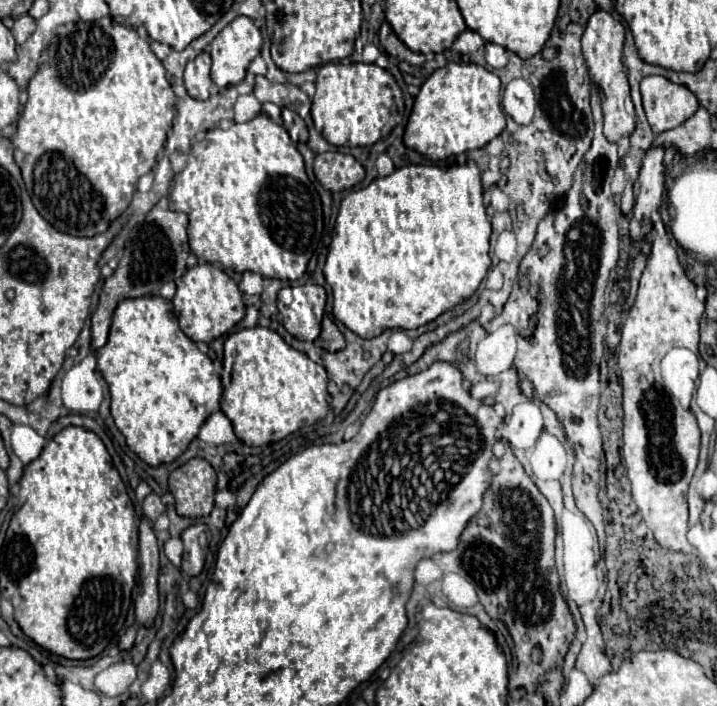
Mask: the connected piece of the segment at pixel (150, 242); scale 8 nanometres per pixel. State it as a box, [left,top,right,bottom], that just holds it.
[92,205,190,351]

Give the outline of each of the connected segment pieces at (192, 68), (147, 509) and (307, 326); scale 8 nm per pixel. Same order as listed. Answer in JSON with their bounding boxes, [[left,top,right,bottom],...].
[[184,51,212,99],[142,493,166,523],[276,283,327,341]]

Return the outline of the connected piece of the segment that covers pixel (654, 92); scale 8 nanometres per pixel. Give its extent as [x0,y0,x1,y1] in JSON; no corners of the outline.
[640,77,698,131]

